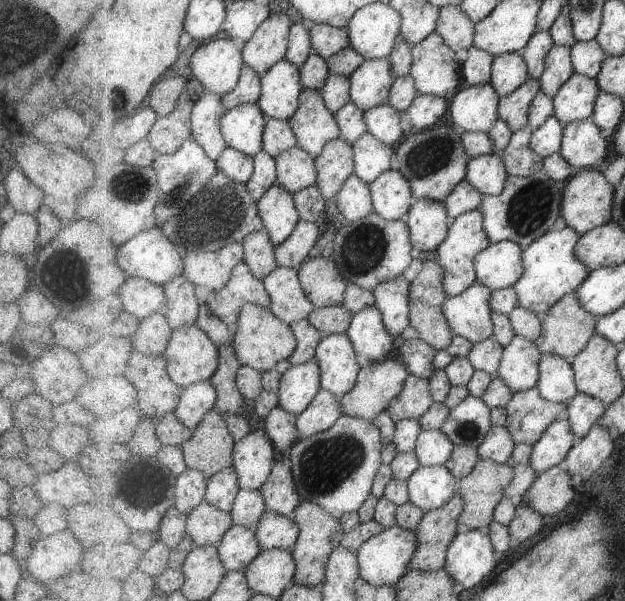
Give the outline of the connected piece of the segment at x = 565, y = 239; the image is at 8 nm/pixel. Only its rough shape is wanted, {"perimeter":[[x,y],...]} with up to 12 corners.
{"perimeter":[[570,225],[524,248],[519,304],[545,319],[592,272]]}

